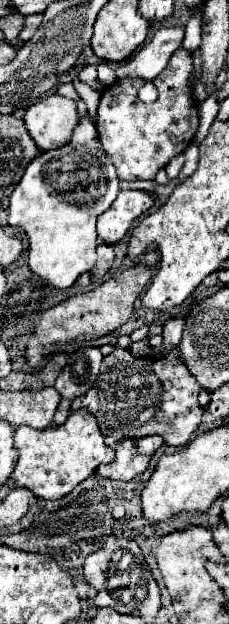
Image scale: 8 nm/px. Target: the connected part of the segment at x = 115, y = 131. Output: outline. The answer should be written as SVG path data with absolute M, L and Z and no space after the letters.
M180 48L176 50L176 54L172 54L168 66L158 74L158 78L152 80L152 84L158 88L156 102L144 104L138 100L138 88L144 86L142 78L124 78L104 88L100 96L96 126L98 126L102 148L106 150L108 158L116 166L120 180L154 180L158 170L162 170L176 154L186 150L186 146L190 144L190 140L198 130L198 104L192 94L192 72L194 72L192 54Z

